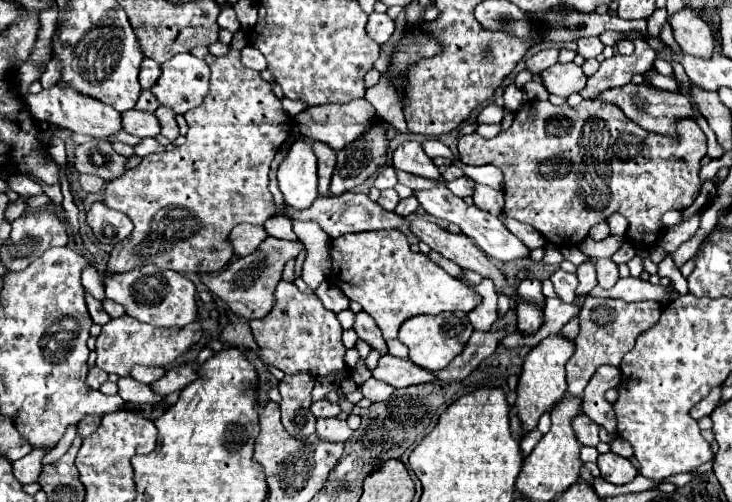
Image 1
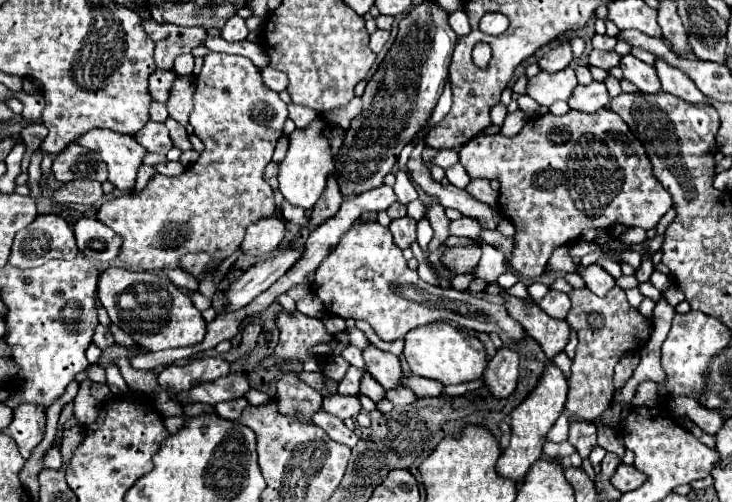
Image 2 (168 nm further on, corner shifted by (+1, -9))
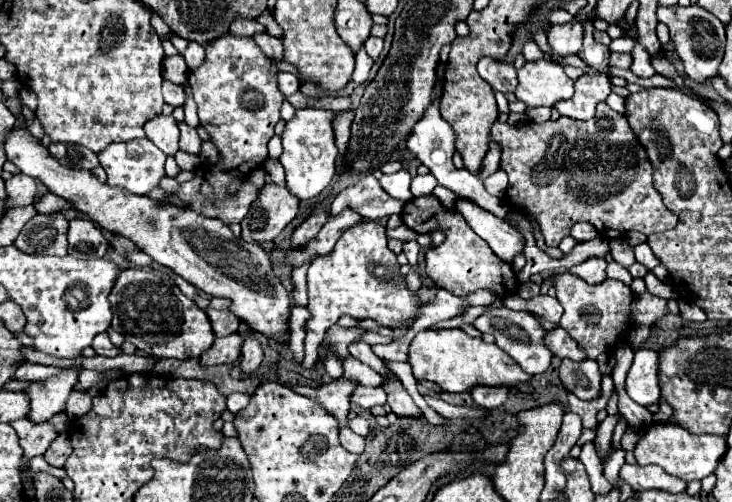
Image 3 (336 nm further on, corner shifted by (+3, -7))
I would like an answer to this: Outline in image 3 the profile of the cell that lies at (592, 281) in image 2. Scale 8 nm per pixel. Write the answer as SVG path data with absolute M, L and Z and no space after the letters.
M590 257L584 263L572 267L570 271L574 275L582 277L586 283L596 285L596 283L602 283L606 279L606 259L602 259L602 257Z

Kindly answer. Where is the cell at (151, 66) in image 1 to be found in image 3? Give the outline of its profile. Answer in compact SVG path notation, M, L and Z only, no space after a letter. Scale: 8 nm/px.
M164 81L162 83L162 95L164 95L164 101L170 103L170 105L174 105L174 107L184 107L184 103L186 103L184 87L174 85L170 81Z

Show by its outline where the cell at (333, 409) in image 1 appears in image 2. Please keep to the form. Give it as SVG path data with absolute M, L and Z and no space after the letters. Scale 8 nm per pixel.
M332 395L332 397L324 397L322 401L322 411L340 417L340 419L348 419L348 417L356 417L360 413L360 401L356 397L344 397L344 395Z

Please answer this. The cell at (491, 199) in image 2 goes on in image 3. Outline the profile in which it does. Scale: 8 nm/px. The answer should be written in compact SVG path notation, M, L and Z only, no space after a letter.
M490 143L490 149L488 149L488 153L486 153L486 157L484 157L484 167L482 167L482 171L480 171L480 179L486 179L488 175L492 175L496 169L500 167L500 147L496 145L496 143Z

